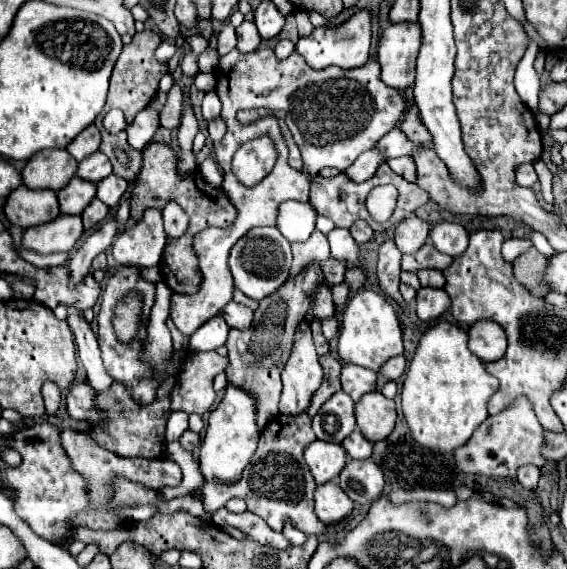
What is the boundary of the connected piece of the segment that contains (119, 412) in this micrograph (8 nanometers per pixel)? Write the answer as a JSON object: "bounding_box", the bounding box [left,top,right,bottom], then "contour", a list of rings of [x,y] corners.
{"bounding_box":[91,378,173,458],"contour":[[[173,378],[165,380],[165,384],[159,388],[159,396],[153,404],[139,408],[139,404],[127,396],[125,388],[119,384],[112,386],[103,392],[99,392],[95,396],[95,404],[97,408],[103,410],[106,414],[105,420],[99,426],[91,428],[91,436],[97,438],[97,444],[113,450],[119,456],[141,456],[141,458],[161,458],[165,454],[165,424],[167,418],[171,414],[169,410],[169,390],[173,388]]]}

